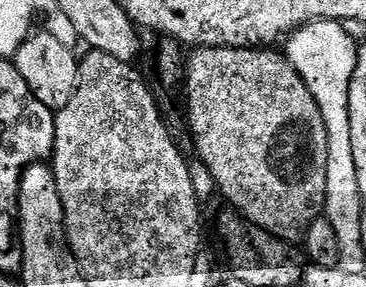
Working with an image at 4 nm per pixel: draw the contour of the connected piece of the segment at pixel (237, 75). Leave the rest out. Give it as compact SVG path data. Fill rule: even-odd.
M196 48L186 57L185 60L185 89L187 88L187 118L191 122L191 136L195 139L195 152L198 163L203 164L208 170L209 174L213 174L215 179L215 187L218 195L224 196L229 203L232 204L234 211L243 219L248 220L251 224L255 224L261 230L265 230L269 234L273 234L282 240L289 240L292 242L299 242L306 237L309 226L313 226L315 220L320 219L324 215L327 207L327 175L329 174L329 134L325 130L325 118L321 118L321 106L317 106L317 98L313 98L313 94L309 94L309 86L305 86L305 82L301 78L301 74L297 74L297 70L287 59L286 55L279 50L264 50L263 48Z

